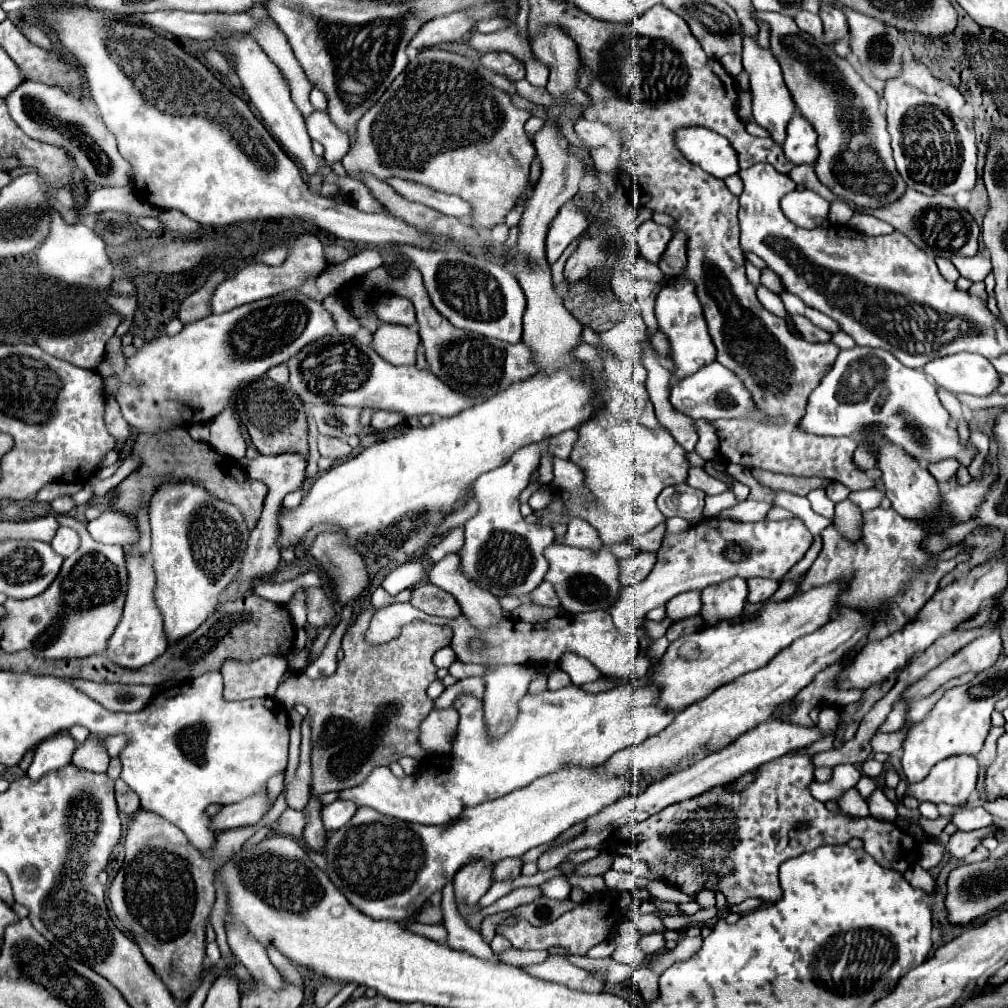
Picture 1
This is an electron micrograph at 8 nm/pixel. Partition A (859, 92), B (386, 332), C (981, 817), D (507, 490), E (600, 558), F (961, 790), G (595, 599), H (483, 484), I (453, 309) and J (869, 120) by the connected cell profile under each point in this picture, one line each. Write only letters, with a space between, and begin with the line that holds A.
A J
B
C
D H
E G
F
I

